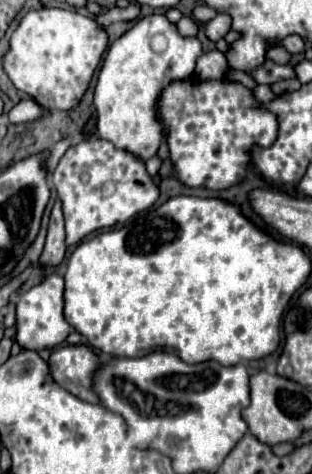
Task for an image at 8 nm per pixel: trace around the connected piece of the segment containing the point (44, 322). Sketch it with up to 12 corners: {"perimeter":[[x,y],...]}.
{"perimeter":[[63,277],[19,295],[17,341],[41,351],[65,341]]}

